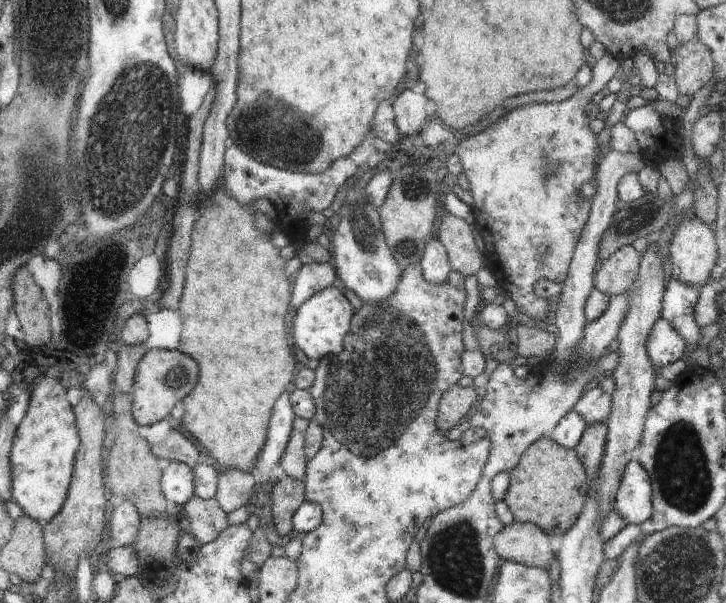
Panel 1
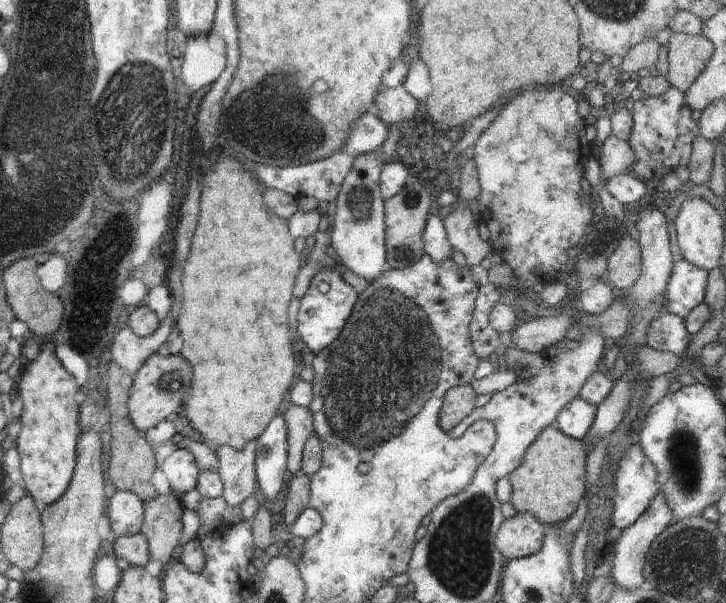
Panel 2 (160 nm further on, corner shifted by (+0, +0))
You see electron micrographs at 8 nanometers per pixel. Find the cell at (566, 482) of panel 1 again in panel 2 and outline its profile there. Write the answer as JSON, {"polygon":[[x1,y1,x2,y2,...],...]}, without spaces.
{"polygon":[[554,425,546,427,525,452,522,464,507,476,513,488,510,503,517,513,532,513,543,525,564,523,584,500,586,463,582,441,563,433]]}

